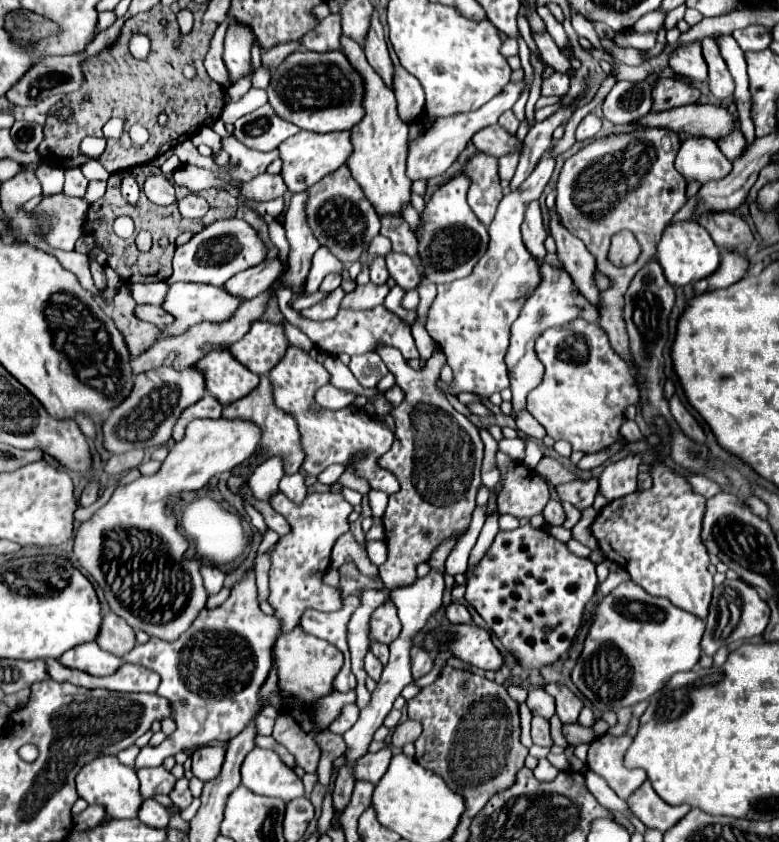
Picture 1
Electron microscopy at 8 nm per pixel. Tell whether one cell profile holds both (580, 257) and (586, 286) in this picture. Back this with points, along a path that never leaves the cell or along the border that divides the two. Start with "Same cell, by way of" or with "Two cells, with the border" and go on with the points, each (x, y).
Same cell, by way of (586, 271)

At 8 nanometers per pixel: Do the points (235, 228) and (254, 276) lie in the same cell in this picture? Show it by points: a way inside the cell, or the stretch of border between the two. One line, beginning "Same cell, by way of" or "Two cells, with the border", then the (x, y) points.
Two cells, with the border (223, 286), (230, 278), (233, 278), (233, 275), (245, 271), (249, 267), (257, 266), (266, 260)

